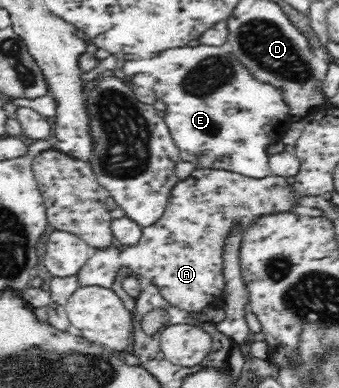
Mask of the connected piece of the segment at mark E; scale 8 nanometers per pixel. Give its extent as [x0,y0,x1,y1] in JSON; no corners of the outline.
[122,45,294,178]

